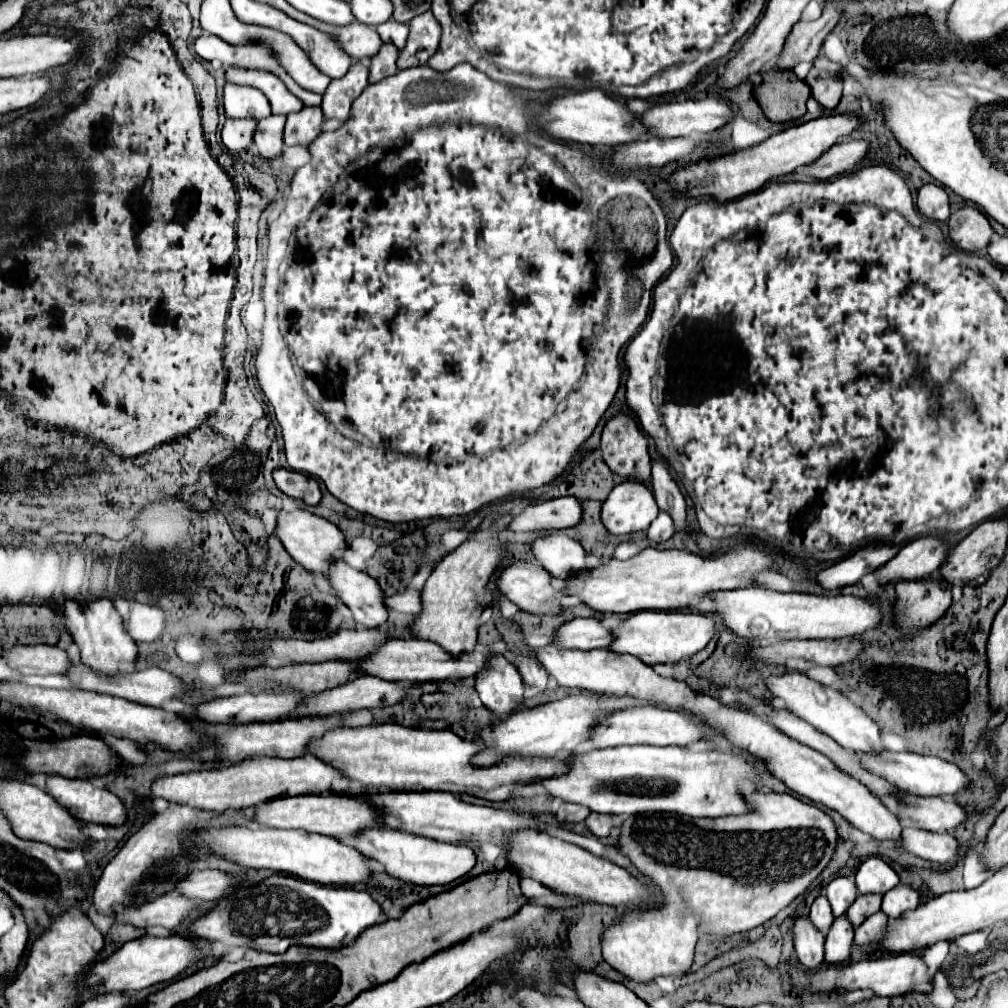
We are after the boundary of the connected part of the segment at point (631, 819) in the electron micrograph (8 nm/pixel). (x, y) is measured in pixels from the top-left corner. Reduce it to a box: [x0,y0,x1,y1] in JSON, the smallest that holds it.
[602,792,836,982]

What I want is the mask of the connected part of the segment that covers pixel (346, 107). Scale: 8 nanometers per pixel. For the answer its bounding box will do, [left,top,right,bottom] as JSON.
[320,62,368,122]

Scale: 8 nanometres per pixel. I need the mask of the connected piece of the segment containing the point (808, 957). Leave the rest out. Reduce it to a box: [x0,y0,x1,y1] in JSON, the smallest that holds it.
[794,918,824,970]

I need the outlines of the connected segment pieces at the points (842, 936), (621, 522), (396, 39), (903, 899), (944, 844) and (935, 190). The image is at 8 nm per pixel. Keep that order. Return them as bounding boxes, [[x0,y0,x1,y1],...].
[[826,918,854,966],[602,480,658,536],[376,20,410,50],[882,886,920,920],[904,828,960,866],[916,184,950,220]]

